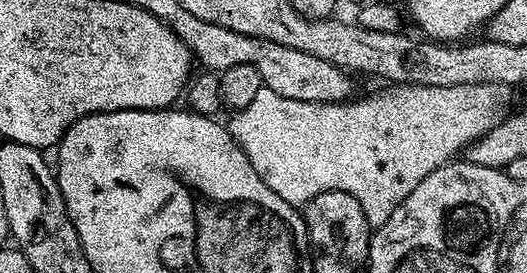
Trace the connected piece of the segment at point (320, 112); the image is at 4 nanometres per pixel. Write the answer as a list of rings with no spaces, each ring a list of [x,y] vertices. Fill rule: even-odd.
[[[393,84],[385,86],[382,92],[377,92],[374,96],[363,97],[362,100],[350,98],[340,104],[320,104],[319,102],[299,102],[291,98],[283,98],[279,94],[275,94],[275,90],[262,86],[259,94],[255,94],[254,100],[248,103],[246,108],[238,108],[232,113],[233,121],[228,121],[227,127],[233,133],[233,139],[247,154],[255,174],[259,174],[259,178],[263,178],[267,182],[267,186],[271,186],[271,190],[275,190],[275,194],[279,194],[279,198],[283,198],[283,202],[294,206],[304,206],[309,203],[311,198],[315,198],[319,194],[327,194],[331,190],[346,192],[351,194],[351,198],[355,198],[355,202],[359,202],[359,206],[363,206],[363,214],[367,214],[370,229],[376,230],[384,226],[387,218],[391,218],[391,214],[395,214],[395,210],[405,201],[407,194],[411,194],[411,190],[415,190],[415,186],[419,186],[419,182],[423,182],[423,178],[427,178],[427,174],[431,174],[439,166],[450,163],[454,158],[460,157],[469,145],[475,143],[479,138],[483,138],[483,134],[490,132],[496,124],[505,119],[509,92],[510,89],[504,84],[468,84],[467,86]]]

